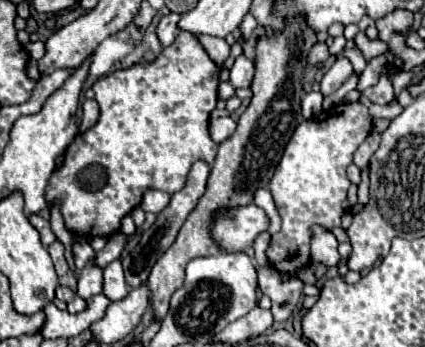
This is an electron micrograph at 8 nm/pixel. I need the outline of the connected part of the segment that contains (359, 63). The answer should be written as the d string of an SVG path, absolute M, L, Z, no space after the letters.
M343 50L339 54L336 55L336 58L347 57L351 60L351 64L353 64L353 70L357 72L357 74L361 74L363 70L365 70L365 66L367 66L367 62L365 62L365 58L363 58L363 54L361 54L361 50Z

